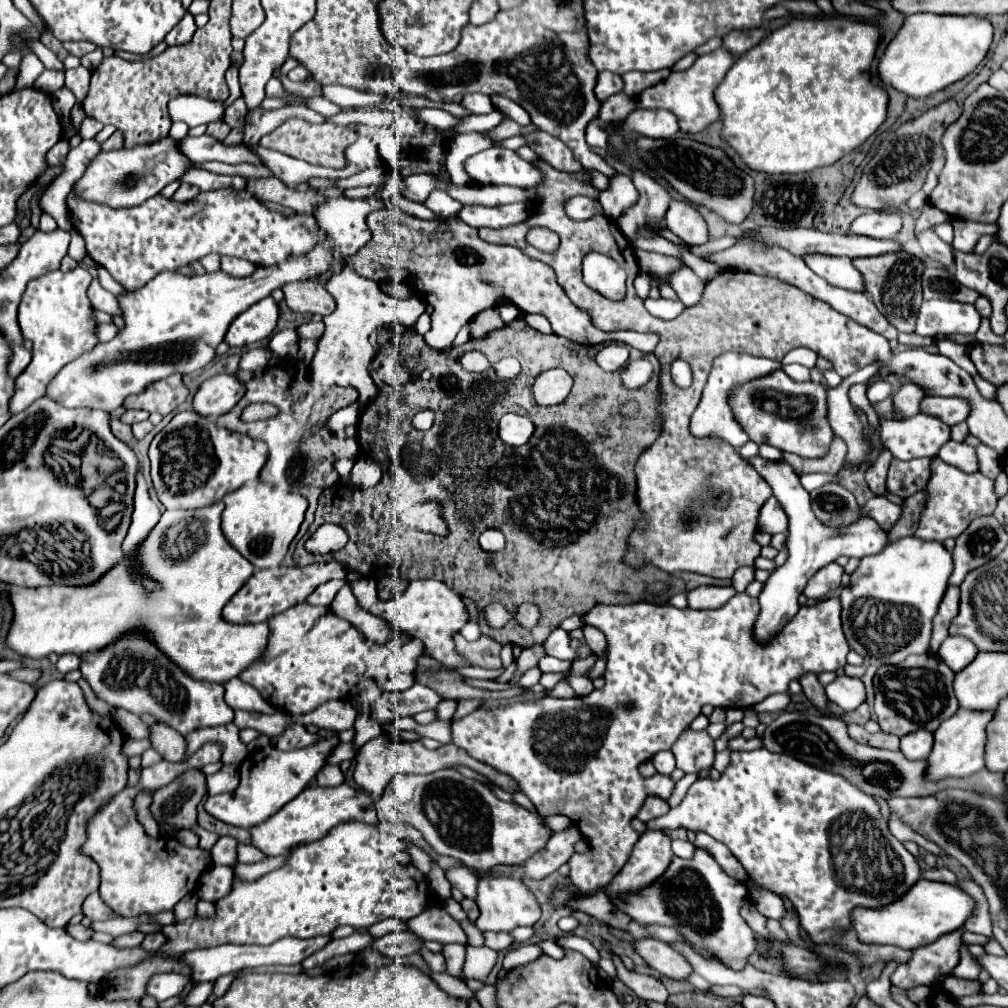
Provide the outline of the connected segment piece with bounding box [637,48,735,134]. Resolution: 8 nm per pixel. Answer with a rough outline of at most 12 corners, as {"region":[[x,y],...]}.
{"region":[[729,50],[699,56],[637,96],[665,108],[683,132],[721,118],[715,88],[733,66]]}

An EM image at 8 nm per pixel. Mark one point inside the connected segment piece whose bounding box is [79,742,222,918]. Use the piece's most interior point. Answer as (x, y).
(134, 867)

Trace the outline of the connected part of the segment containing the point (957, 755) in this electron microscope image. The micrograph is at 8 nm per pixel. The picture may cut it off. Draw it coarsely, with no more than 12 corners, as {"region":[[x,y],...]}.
{"region":[[959,708],[933,732],[927,778],[985,768],[995,710]]}

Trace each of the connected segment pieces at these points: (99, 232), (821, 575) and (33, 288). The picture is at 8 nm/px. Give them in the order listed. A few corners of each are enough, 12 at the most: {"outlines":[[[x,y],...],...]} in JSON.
{"outlines":[[[233,188],[113,210],[67,198],[129,292],[213,252],[273,266],[319,240]],[[827,564],[805,586],[805,596],[823,600],[841,586],[843,568]],[[47,272],[19,304],[33,360],[11,412],[45,396],[57,372],[93,350],[91,274]]]}

